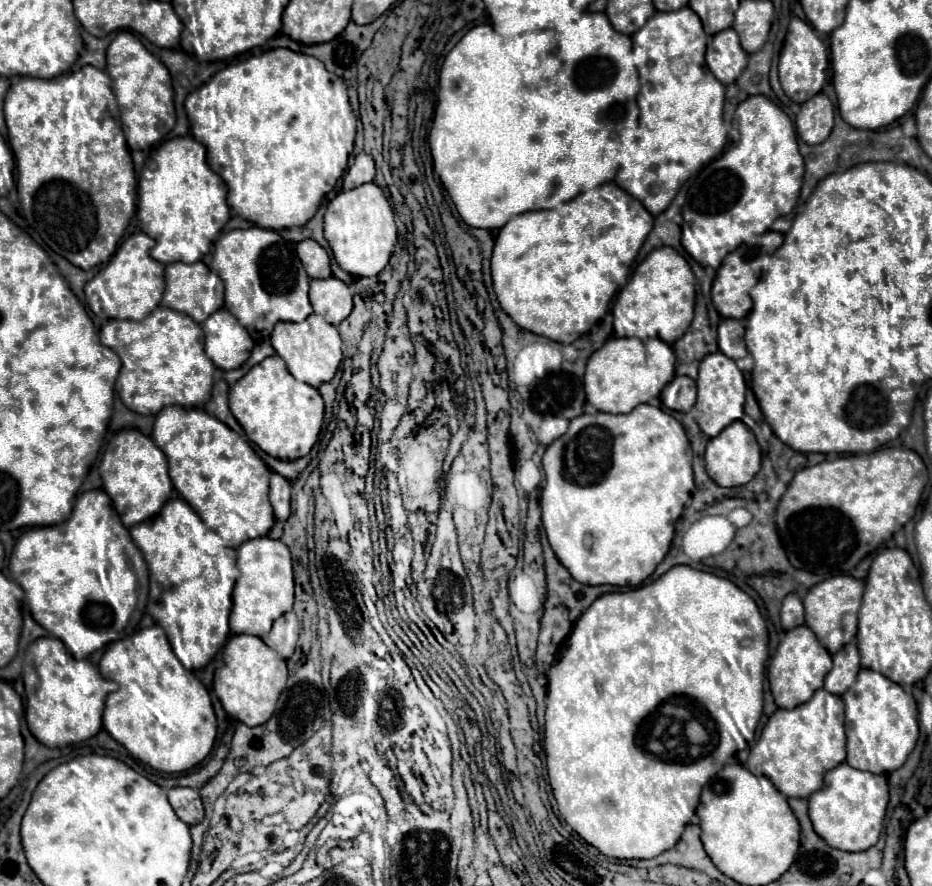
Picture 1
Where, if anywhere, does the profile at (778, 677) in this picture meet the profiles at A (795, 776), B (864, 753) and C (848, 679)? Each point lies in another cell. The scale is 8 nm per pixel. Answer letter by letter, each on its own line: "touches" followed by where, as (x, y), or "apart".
A: touches (800, 703)
B: apart
C: touches (829, 670)

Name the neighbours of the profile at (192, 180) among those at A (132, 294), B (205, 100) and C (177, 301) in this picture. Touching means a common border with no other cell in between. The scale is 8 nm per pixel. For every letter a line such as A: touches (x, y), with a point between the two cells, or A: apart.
A: touches (152, 247)
B: touches (213, 170)
C: touches (183, 261)

